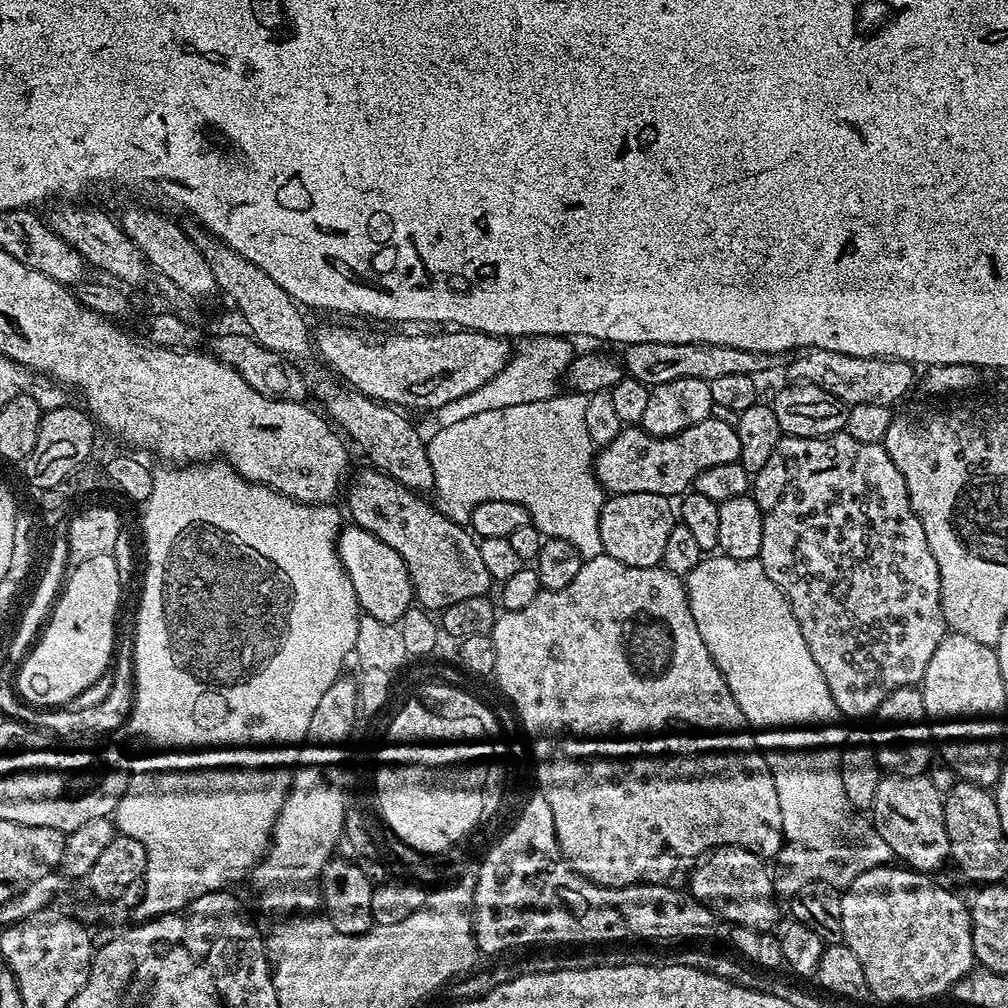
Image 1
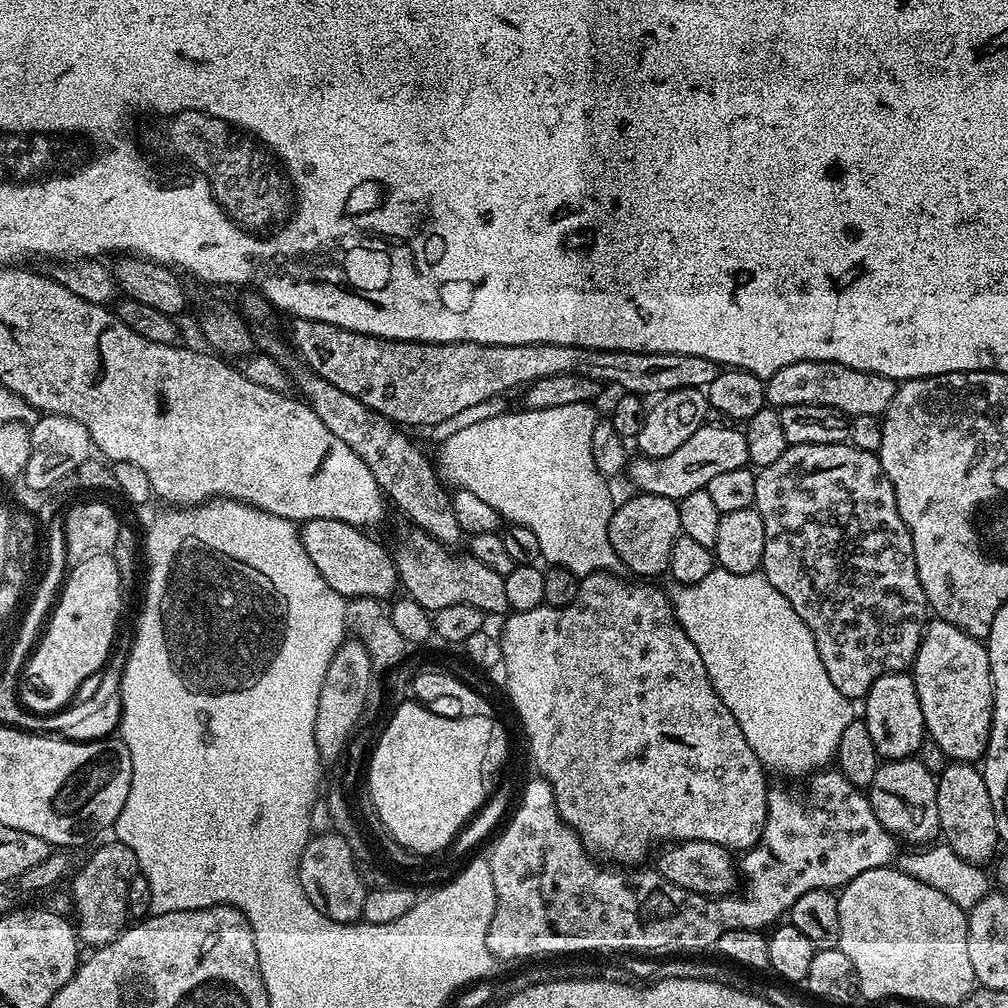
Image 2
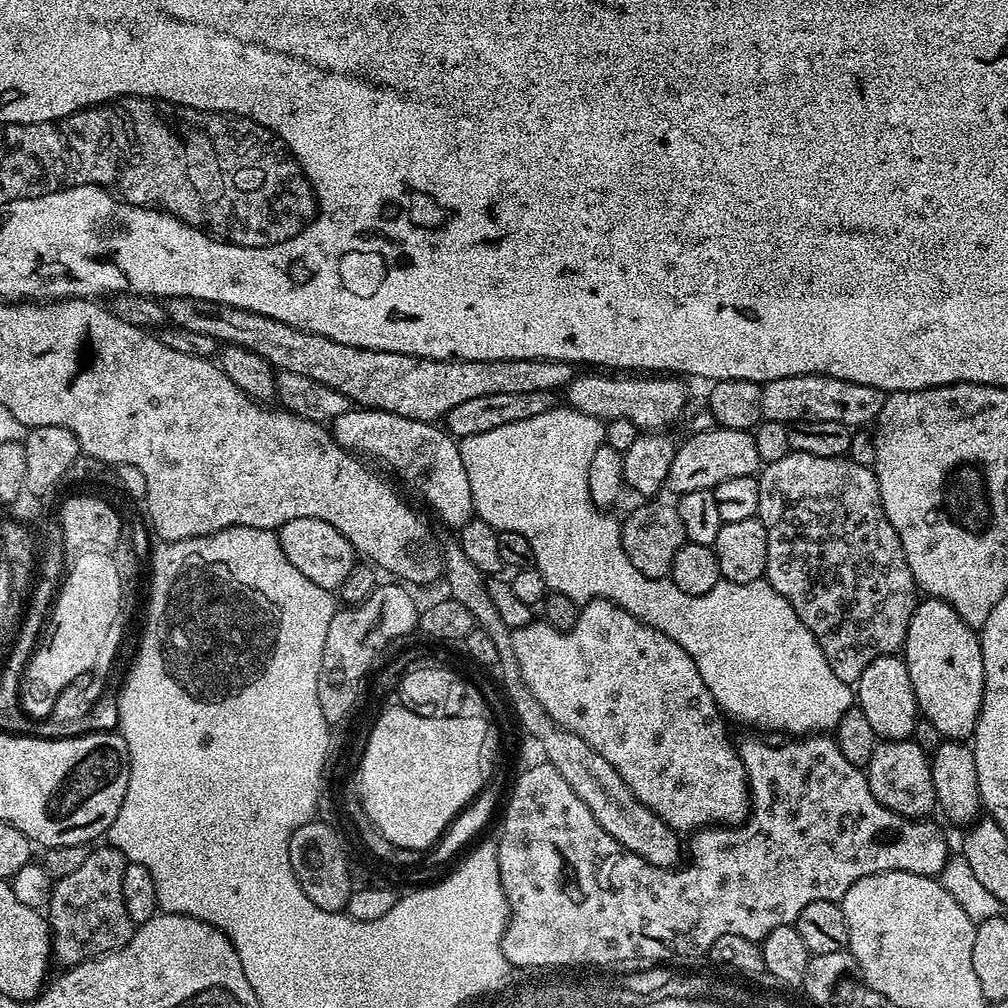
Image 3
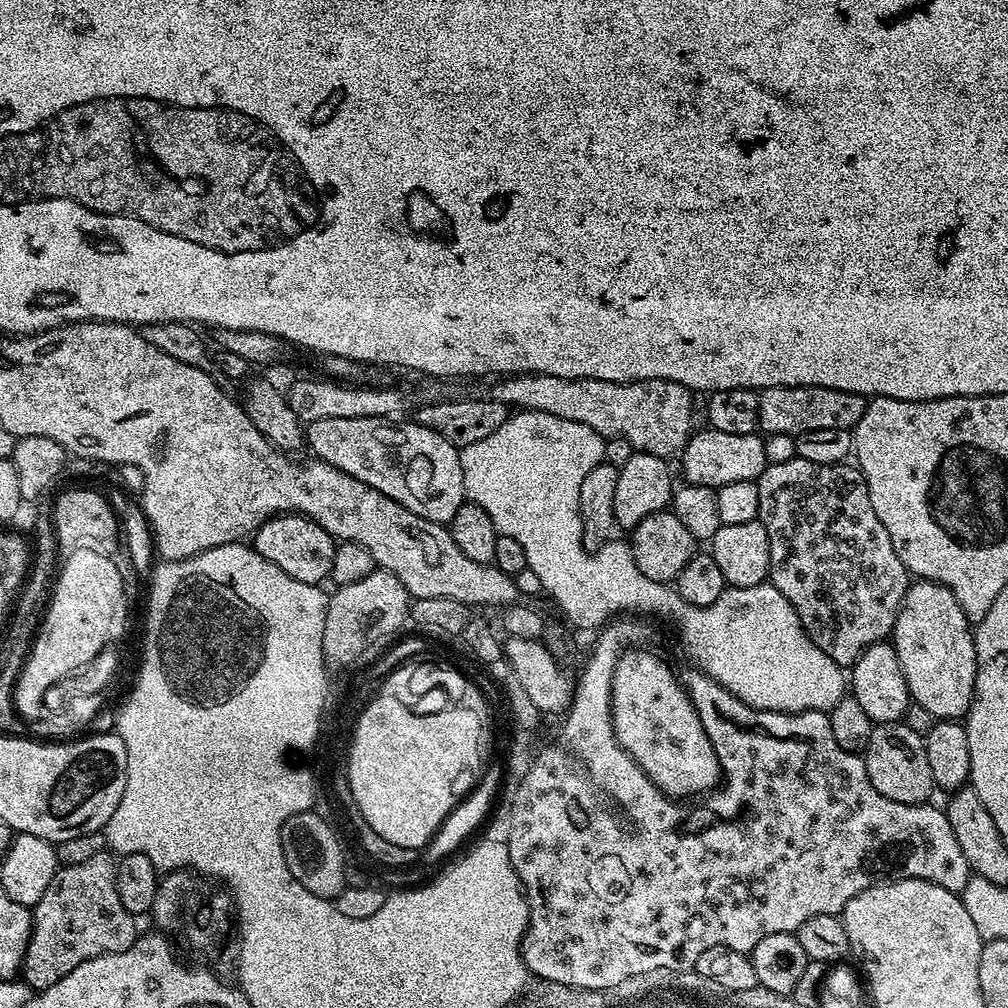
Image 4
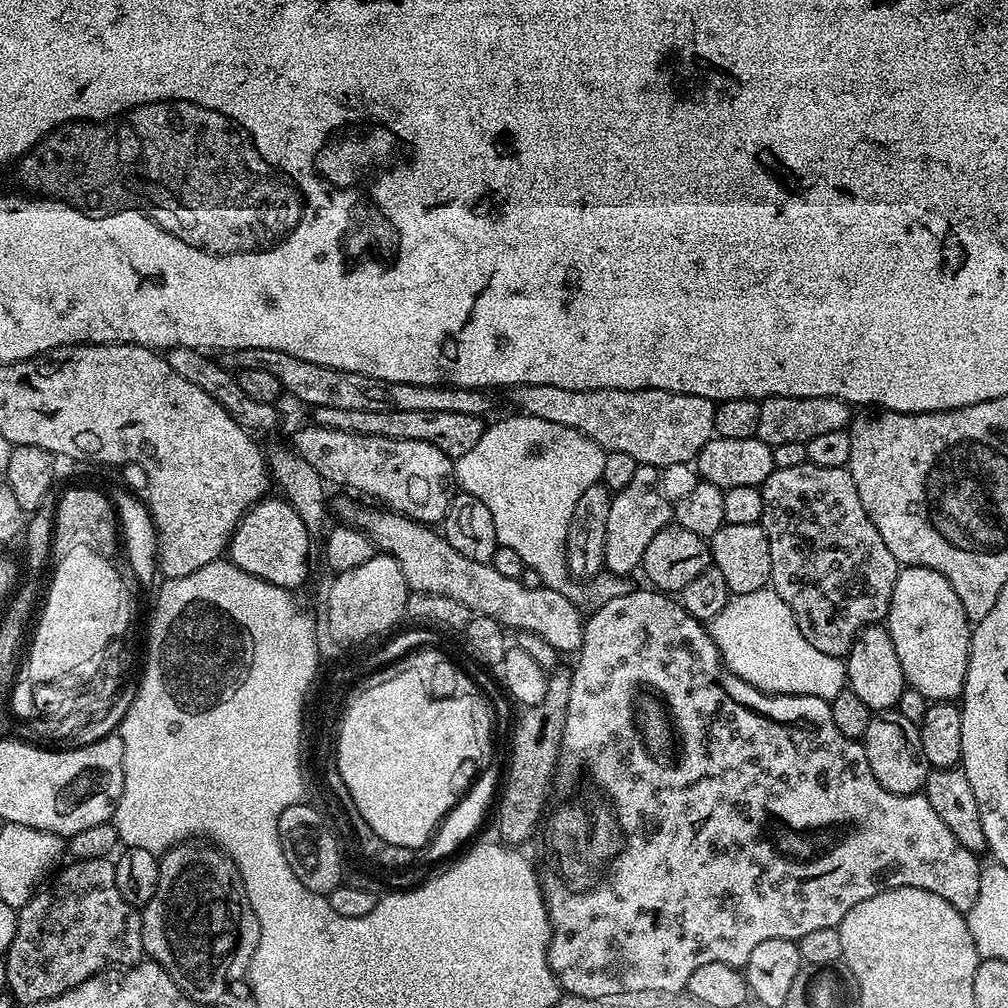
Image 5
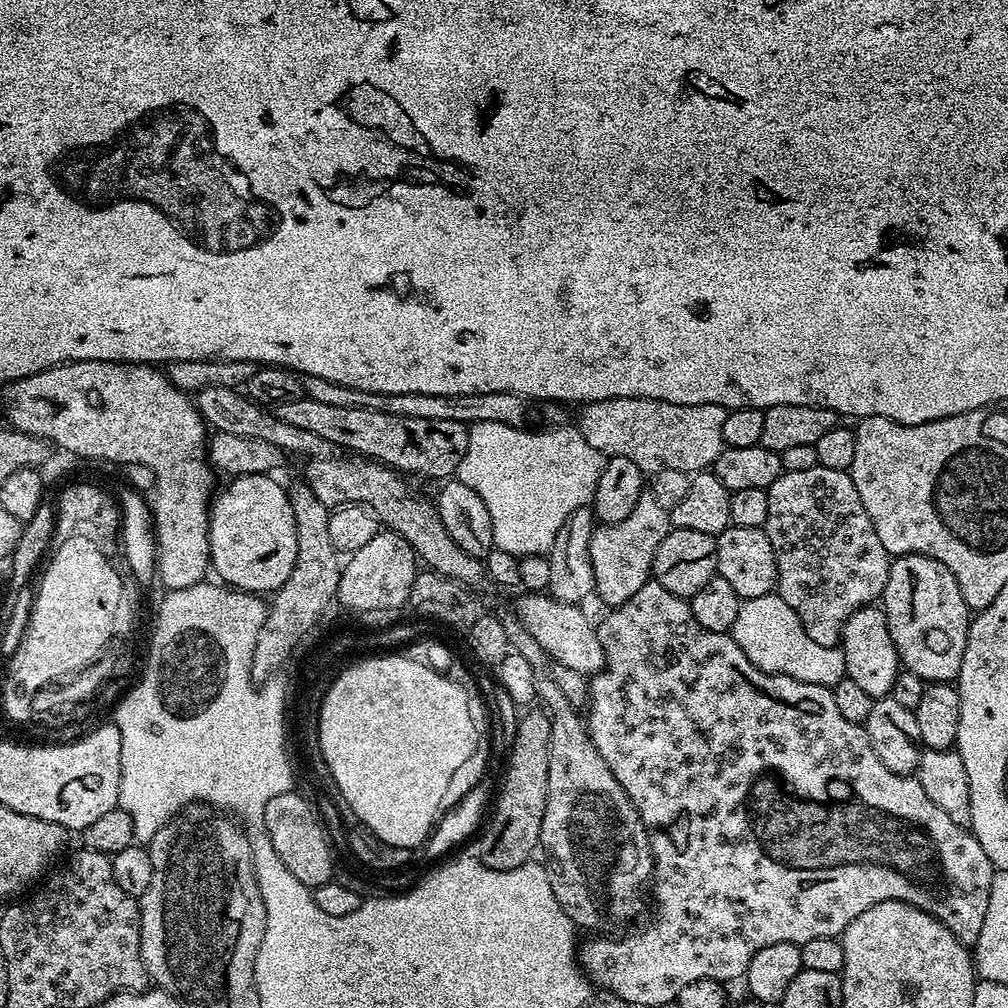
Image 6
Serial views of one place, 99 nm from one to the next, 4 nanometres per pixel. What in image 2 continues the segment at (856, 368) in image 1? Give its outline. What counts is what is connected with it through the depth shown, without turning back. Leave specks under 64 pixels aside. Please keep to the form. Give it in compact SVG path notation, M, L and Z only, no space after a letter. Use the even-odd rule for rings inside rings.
M807 360L806 362L794 362L790 366L782 366L773 376L764 380L764 399L771 407L779 410L790 406L806 406L829 408L851 418L853 416L883 417L885 410L890 406L894 398L898 384L897 381L870 374L860 370L850 370L848 366L826 362L825 360Z

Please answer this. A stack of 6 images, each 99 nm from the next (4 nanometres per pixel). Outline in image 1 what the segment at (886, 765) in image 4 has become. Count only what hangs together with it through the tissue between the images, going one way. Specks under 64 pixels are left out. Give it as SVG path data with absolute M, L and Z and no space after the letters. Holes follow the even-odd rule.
M927 774L922 776L881 775L870 809L870 823L878 830L878 834L882 834L882 842L890 846L893 857L901 865L911 868L912 871L936 874L932 872L938 871L944 863L946 865L949 863L950 842L944 821L944 796L934 786L934 782L930 782Z

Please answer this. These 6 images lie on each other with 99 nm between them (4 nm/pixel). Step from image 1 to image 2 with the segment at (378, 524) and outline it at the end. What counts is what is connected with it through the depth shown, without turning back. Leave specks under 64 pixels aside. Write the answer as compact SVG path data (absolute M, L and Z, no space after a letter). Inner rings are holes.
M410 526L404 531L393 551L393 560L399 583L405 588L407 597L435 614L438 609L460 604L472 604L487 615L507 613L509 606L506 597L504 577L487 569L466 552L461 554L439 543L418 527Z

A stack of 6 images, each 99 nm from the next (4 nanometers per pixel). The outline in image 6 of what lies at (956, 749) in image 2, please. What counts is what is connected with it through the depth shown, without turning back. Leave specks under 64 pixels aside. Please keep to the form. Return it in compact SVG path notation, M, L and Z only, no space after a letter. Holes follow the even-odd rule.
M897 556L886 578L882 607L901 665L928 684L955 681L962 670L962 654L966 654L970 610L954 574L950 574L942 562L929 556Z

